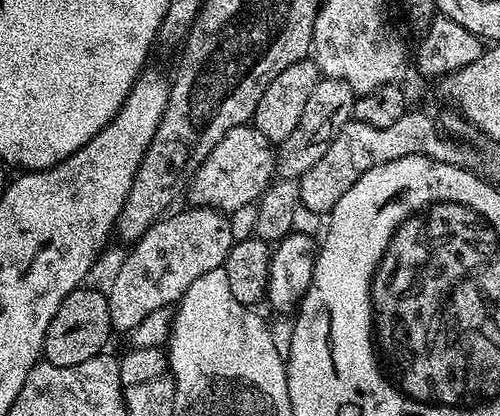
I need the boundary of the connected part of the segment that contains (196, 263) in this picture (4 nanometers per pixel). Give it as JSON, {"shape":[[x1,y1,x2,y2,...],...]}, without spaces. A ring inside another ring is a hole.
{"shape":[[189,205,187,209,161,216,129,249,132,251,117,268,112,287,106,290,113,331,136,330,150,312,179,303,198,276,223,267,233,244,228,214,208,206]]}

